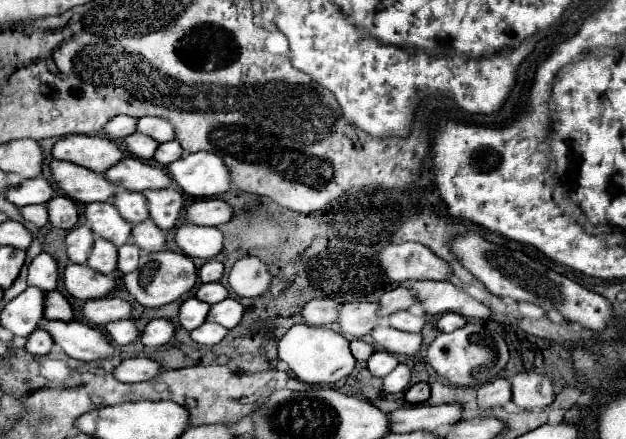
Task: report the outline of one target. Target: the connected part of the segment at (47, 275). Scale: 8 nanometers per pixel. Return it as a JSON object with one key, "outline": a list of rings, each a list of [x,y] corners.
{"outline":[[[40,253],[30,265],[28,265],[28,285],[38,287],[42,291],[56,289],[58,283],[58,267],[52,255]]]}

